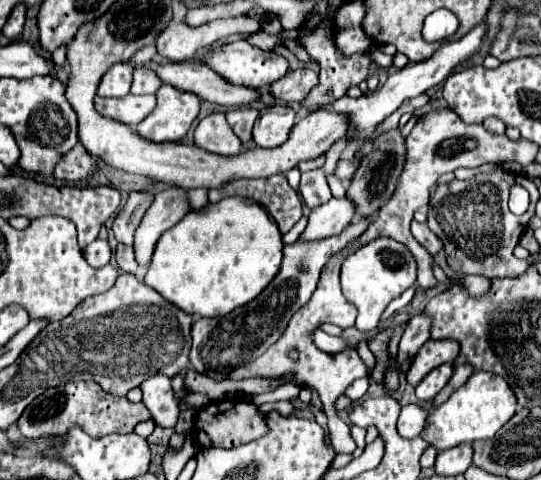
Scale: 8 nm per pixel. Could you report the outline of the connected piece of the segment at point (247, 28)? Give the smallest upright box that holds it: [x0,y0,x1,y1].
[156,16,260,62]

